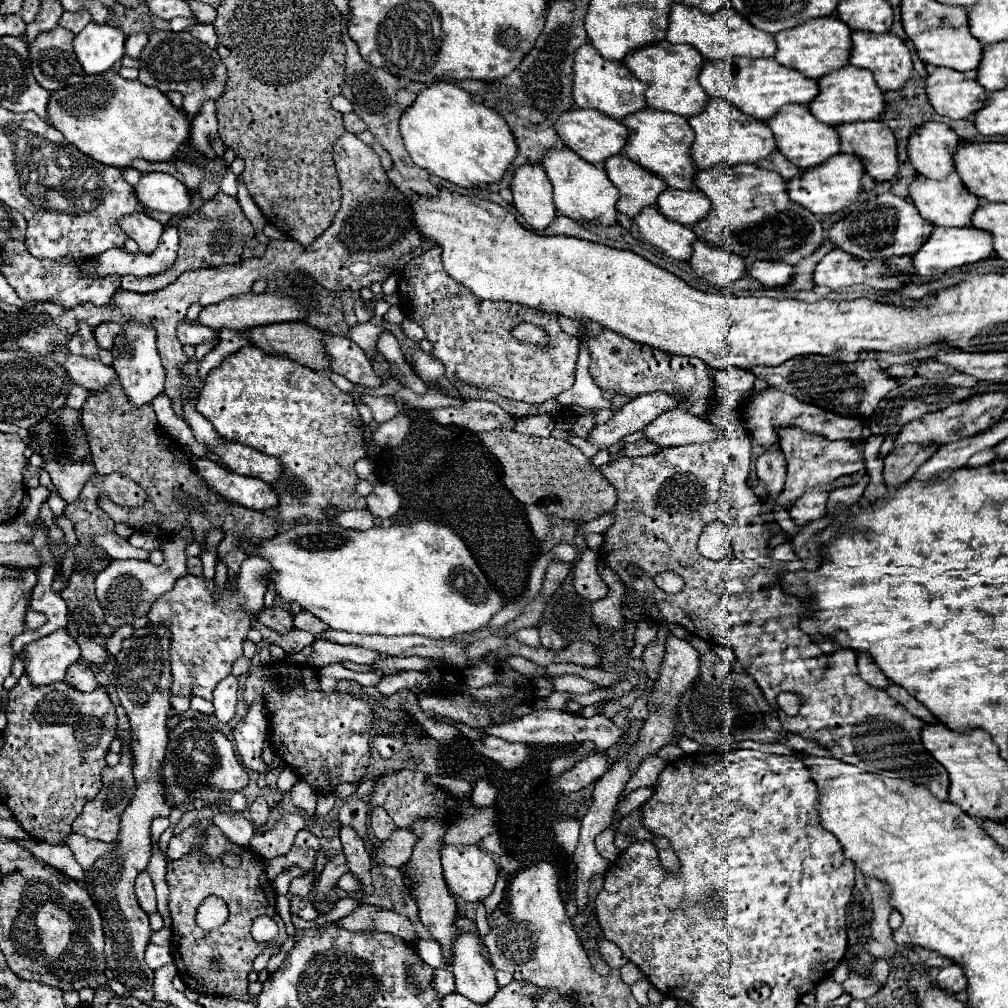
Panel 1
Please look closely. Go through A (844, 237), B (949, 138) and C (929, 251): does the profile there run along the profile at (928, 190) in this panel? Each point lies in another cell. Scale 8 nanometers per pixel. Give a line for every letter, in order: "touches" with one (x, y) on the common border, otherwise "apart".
A: touches (919, 213)
B: touches (935, 179)
C: touches (953, 226)

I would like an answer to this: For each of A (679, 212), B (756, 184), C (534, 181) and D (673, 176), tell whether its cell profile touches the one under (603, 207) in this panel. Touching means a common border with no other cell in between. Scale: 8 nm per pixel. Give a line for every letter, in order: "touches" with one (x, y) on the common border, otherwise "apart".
A: apart
B: apart
C: touches (552, 187)
D: apart

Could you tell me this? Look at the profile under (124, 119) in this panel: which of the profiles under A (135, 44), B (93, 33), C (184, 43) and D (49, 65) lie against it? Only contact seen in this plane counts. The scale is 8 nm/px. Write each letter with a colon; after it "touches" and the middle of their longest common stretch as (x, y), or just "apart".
A: apart
B: touches (98, 73)
C: touches (151, 85)
D: touches (71, 85)

